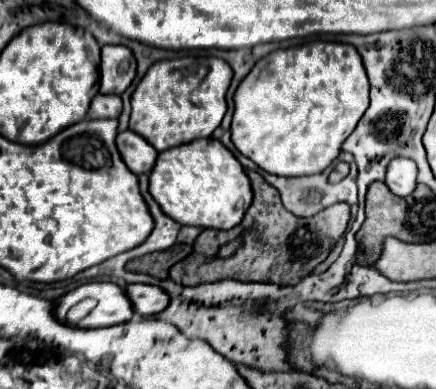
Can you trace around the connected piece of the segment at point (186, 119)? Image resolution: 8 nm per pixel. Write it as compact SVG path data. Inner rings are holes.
M219 58L161 60L147 70L131 96L129 130L145 136L145 140L149 140L149 144L159 152L197 138L207 138L225 116L225 92L229 82L231 68Z

